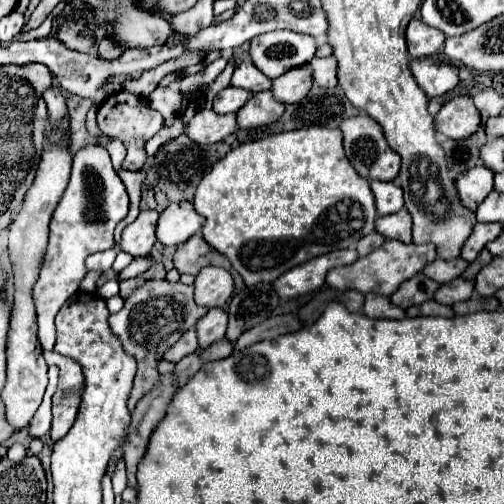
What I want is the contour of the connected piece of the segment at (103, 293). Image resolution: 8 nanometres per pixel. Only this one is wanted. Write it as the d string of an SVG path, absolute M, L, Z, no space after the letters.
M114 280L107 281L100 288L98 288L97 294L99 297L102 297L105 300L115 295L118 295L119 294L119 282L114 281Z

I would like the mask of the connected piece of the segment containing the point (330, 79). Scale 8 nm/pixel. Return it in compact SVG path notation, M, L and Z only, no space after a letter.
M314 57L314 59L308 63L308 67L310 67L310 71L312 71L312 79L314 79L320 87L326 87L326 89L336 87L338 79L336 79L336 59L334 59L334 57L324 57L324 59Z

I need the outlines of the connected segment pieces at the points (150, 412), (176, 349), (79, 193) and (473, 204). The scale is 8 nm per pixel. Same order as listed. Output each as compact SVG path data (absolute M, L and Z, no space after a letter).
M162 375L160 387L148 395L144 395L144 399L140 401L140 405L136 407L136 411L132 415L132 425L128 431L128 443L124 445L122 451L124 451L124 461L126 461L128 485L134 489L138 489L136 467L146 453L146 447L150 443L150 435L154 433L156 425L166 415L170 401L172 401L172 377Z
M188 329L188 331L180 337L180 341L178 341L176 345L172 345L172 349L168 349L168 353L164 355L164 359L166 359L166 361L174 361L174 363L178 363L182 357L194 353L196 349L198 349L196 331L194 331L194 329Z
M90 145L80 149L74 155L72 163L72 175L68 181L68 187L64 195L60 197L60 203L52 215L50 221L50 241L48 241L48 251L44 255L44 265L40 269L40 277L34 285L34 303L36 303L36 313L38 313L38 339L42 343L42 349L52 349L56 341L56 329L54 329L54 317L60 311L60 307L80 289L80 281L86 275L86 265L84 259L96 251L106 251L114 247L114 227L126 217L128 213L128 193L124 189L124 183L116 175L110 155L104 147L100 145Z
M484 165L480 167L472 167L468 171L464 171L462 175L458 175L454 179L460 203L470 209L476 211L476 207L486 199L486 195L492 191L494 187L494 173L490 169L486 169Z

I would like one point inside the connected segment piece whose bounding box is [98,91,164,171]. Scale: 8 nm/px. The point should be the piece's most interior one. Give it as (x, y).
(129, 118)

